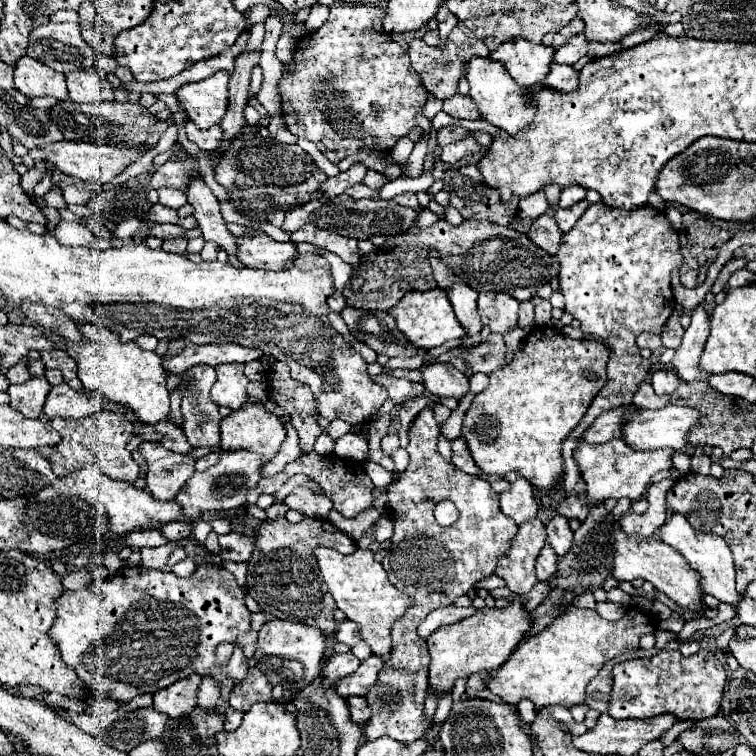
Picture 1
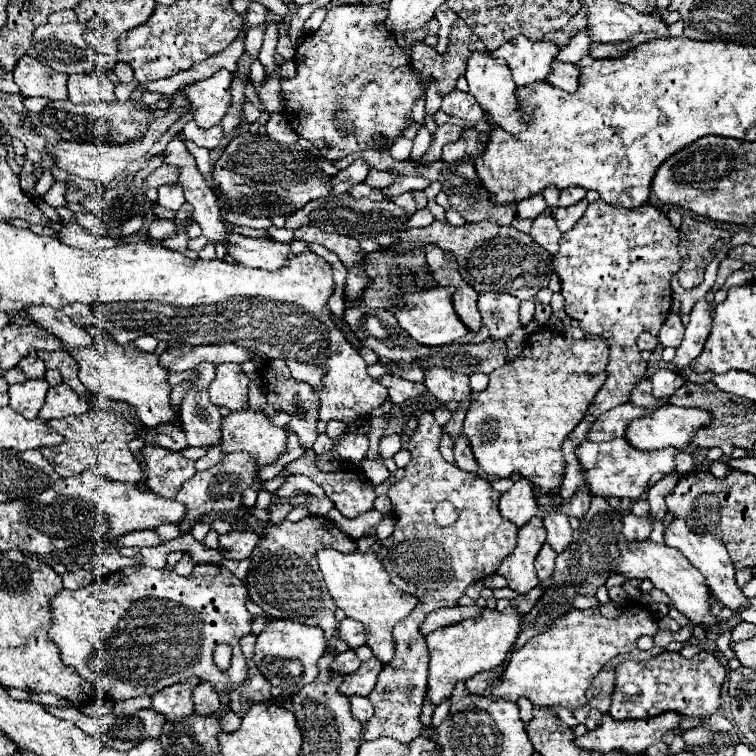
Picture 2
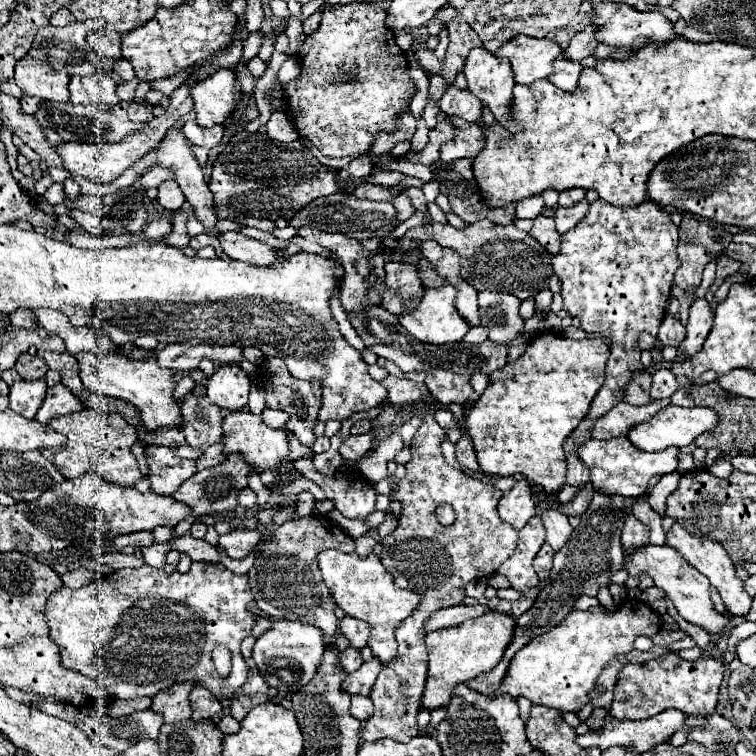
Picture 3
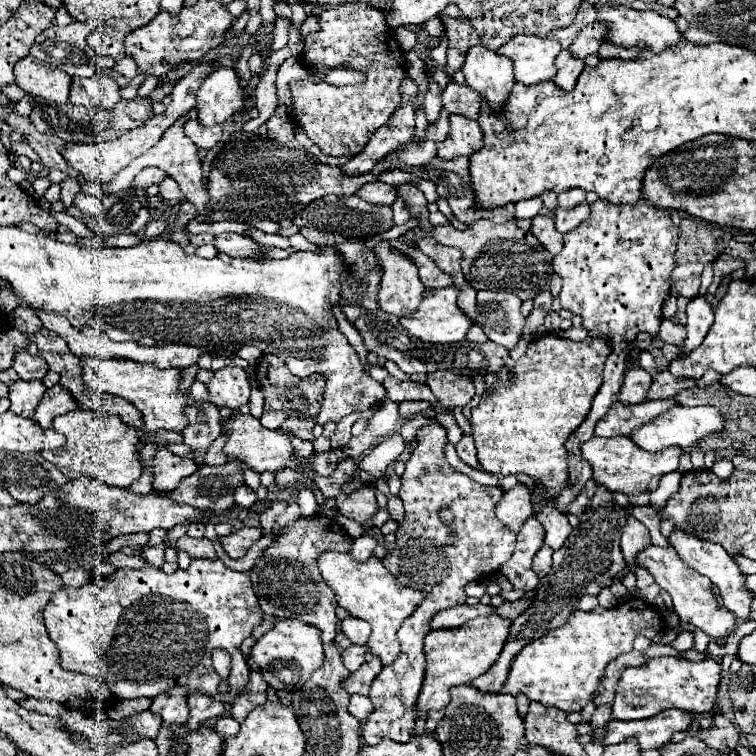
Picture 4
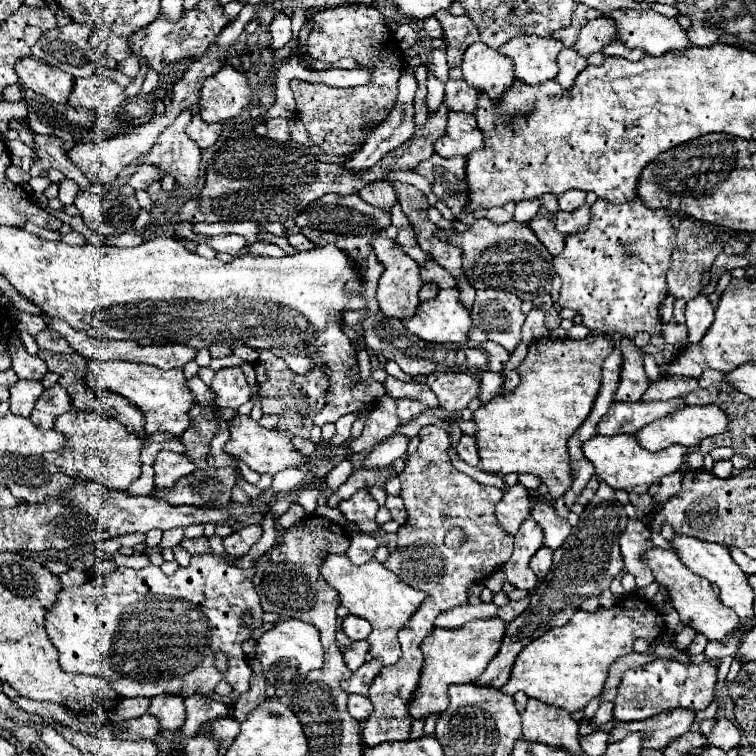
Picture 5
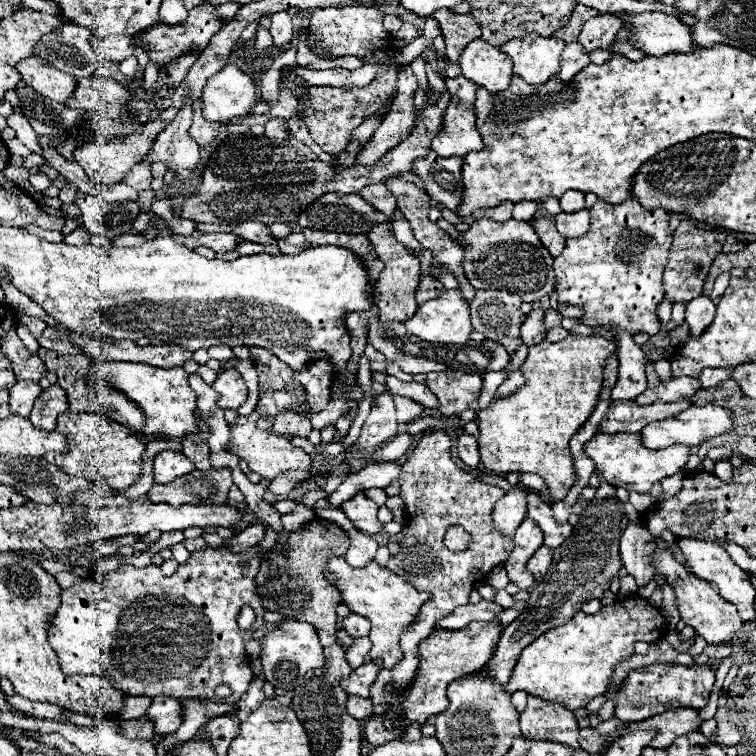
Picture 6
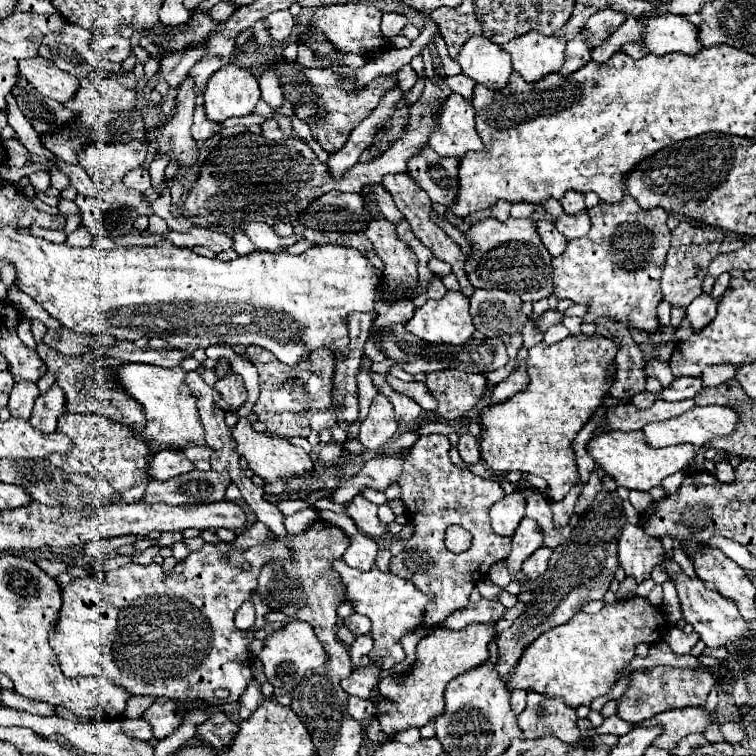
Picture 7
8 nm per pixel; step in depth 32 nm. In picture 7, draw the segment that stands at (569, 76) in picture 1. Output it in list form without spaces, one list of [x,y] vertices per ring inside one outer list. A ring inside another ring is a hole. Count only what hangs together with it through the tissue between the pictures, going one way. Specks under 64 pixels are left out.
[[[578,34],[574,40],[570,40],[566,44],[566,52],[564,52],[564,64],[562,64],[562,70],[560,74],[562,76],[570,76],[574,74],[578,68],[586,66],[592,58],[590,58],[592,50],[586,46],[584,42],[584,34]]]

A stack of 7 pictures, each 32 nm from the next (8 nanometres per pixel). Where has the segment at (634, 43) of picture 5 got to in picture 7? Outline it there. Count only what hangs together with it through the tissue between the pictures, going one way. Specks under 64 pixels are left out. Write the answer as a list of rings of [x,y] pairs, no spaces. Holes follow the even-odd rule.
[[[676,14],[650,20],[650,28],[646,28],[646,36],[642,36],[640,42],[644,42],[646,50],[656,56],[664,56],[668,52],[696,54],[704,48],[698,40],[698,28]]]

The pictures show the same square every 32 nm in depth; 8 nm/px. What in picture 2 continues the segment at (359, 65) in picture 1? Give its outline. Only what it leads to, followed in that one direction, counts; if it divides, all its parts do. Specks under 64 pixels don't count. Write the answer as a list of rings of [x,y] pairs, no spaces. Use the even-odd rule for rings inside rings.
[[[340,4],[330,6],[328,16],[322,26],[306,34],[298,44],[294,62],[296,76],[280,82],[280,92],[284,98],[284,112],[290,128],[300,136],[318,146],[320,154],[328,160],[338,160],[360,150],[378,148],[380,140],[392,144],[404,130],[406,124],[412,124],[412,106],[414,100],[422,98],[426,90],[420,86],[418,78],[410,72],[410,56],[404,48],[398,46],[394,36],[384,28],[386,8],[370,4]],[[322,142],[330,142],[328,148]]]

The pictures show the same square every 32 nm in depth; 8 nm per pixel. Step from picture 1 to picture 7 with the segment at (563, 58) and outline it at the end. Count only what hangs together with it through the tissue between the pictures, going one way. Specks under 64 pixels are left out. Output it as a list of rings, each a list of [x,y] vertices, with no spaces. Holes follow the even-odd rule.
[[[612,8],[598,10],[594,16],[590,16],[582,28],[586,36],[590,36],[590,48],[596,48],[596,44],[602,44],[602,40],[608,40],[624,20],[626,20],[626,14],[616,12]]]

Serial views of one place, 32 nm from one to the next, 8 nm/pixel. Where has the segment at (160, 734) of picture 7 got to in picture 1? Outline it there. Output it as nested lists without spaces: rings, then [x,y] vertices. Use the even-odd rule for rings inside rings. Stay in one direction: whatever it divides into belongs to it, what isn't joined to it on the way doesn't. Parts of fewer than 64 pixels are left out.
[[[186,676],[184,680],[174,682],[170,688],[154,692],[154,708],[162,714],[168,714],[170,718],[192,712],[196,708],[196,694],[200,682],[202,676]]]

